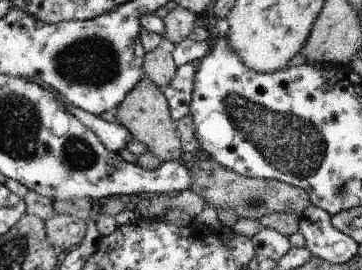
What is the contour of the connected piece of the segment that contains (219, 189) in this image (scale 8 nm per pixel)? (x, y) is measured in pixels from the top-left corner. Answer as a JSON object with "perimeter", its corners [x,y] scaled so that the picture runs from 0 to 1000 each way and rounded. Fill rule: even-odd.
{"perimeter":[[[583,585],[547,593],[522,630],[536,659],[525,704],[552,719],[569,752],[594,774],[638,770],[657,796],[657,811],[718,815],[754,789],[829,796],[862,763],[856,726],[834,696],[776,670],[671,652]]]}

